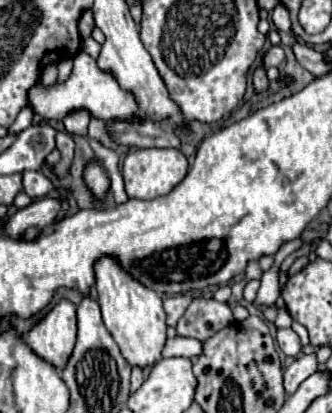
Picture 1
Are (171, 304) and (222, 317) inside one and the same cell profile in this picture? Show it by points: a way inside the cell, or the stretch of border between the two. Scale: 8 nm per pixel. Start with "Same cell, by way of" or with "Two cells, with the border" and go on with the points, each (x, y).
Two cells, with the border (173, 330), (178, 324), (180, 317), (186, 312), (194, 296)

